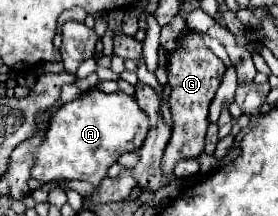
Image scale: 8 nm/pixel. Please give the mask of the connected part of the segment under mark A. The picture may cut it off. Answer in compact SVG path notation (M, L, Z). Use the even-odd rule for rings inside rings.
M83 92L77 100L63 104L53 114L45 142L35 154L31 178L39 182L85 180L97 188L101 180L107 176L107 168L121 154L141 148L147 130L147 116L143 116L143 110L125 92Z

